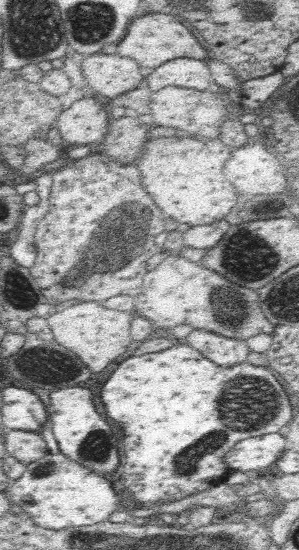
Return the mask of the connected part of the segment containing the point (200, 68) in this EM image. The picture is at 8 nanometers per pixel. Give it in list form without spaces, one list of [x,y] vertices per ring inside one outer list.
[[[174,59],[158,67],[148,77],[148,87],[158,91],[162,87],[176,85],[176,87],[190,87],[190,89],[206,89],[210,85],[210,71],[206,63],[196,59]]]

